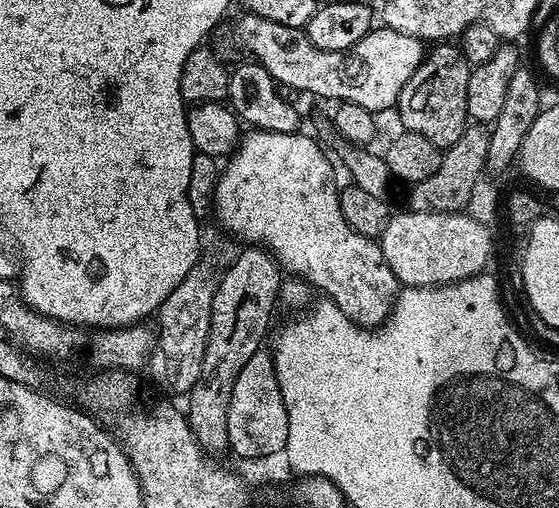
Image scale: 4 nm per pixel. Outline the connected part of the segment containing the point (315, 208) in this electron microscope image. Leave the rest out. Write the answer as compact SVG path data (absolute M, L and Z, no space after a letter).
M247 129L245 133L239 137L238 144L234 148L233 154L225 159L224 165L221 167L218 183L216 184L216 192L214 193L214 209L213 217L218 217L218 222L223 231L227 235L233 236L239 243L253 244L258 248L265 248L270 251L270 255L278 261L279 266L287 275L293 276L295 279L303 282L309 282L315 291L323 290L325 297L336 304L336 308L340 308L340 312L344 312L344 316L348 316L348 320L352 320L358 326L367 328L377 328L385 322L386 317L390 315L394 309L394 300L400 293L400 283L398 277L392 272L392 268L388 268L388 260L384 260L384 252L381 245L373 238L365 238L363 234L356 232L348 224L348 220L344 220L344 212L340 212L340 185L334 179L335 163L326 159L326 154L321 145L311 135L302 134L303 132L295 132L293 134L281 134L280 132L268 132L267 130Z

